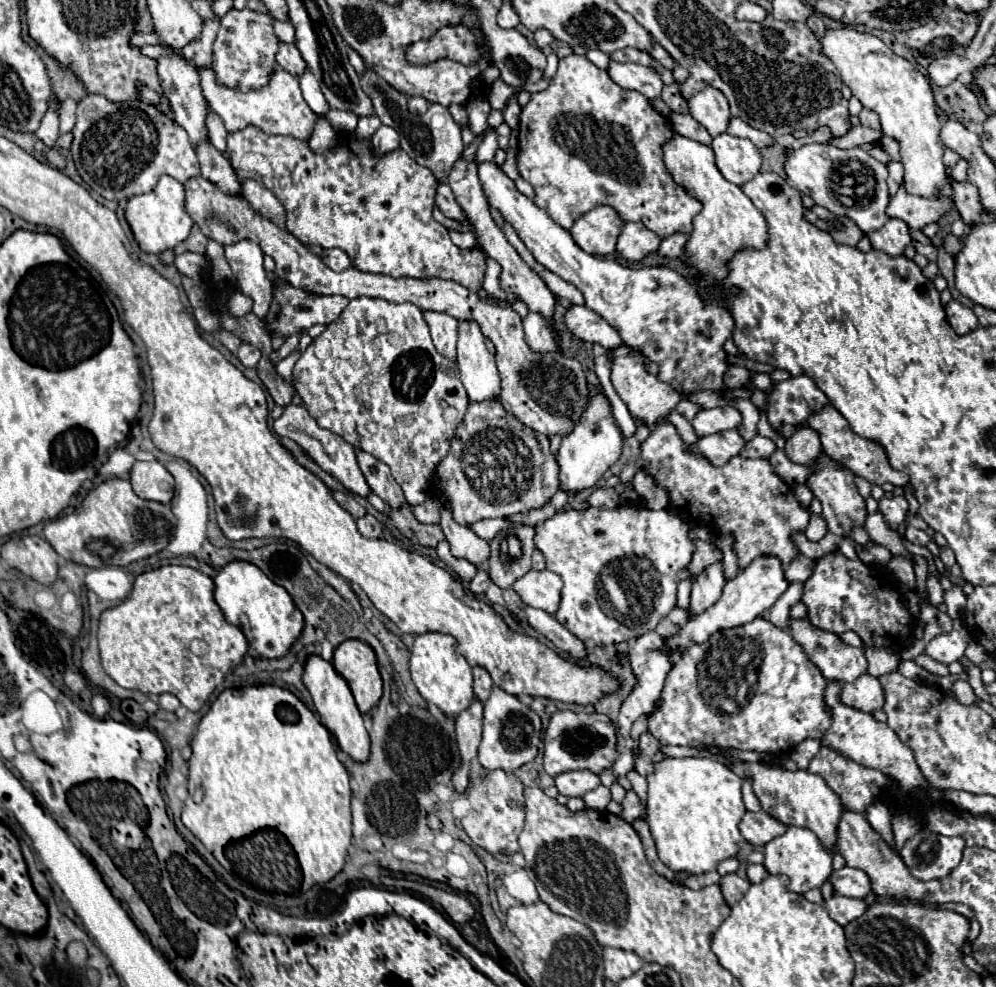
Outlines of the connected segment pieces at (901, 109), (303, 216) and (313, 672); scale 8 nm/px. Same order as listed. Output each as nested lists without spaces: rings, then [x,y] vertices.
[[[852,26],[826,28],[820,46],[822,54],[834,62],[842,82],[862,106],[878,112],[884,134],[900,140],[906,190],[918,196],[936,196],[940,186],[948,182],[948,168],[942,162],[946,146],[938,136],[940,120],[928,78],[920,74],[912,62],[894,54],[880,38],[858,32]]]
[[[246,126],[228,136],[226,152],[240,184],[244,184],[244,180],[256,180],[282,202],[286,210],[286,230],[304,246],[342,248],[352,264],[364,272],[386,274],[392,278],[442,278],[458,282],[472,292],[482,288],[486,254],[480,248],[460,250],[450,242],[448,230],[434,222],[434,184],[438,180],[404,150],[396,148],[386,156],[376,156],[370,152],[368,138],[354,140],[352,136],[342,136],[330,150],[314,152],[308,146],[308,140],[298,140],[294,136],[268,136],[256,126]]]
[[[312,654],[308,656],[306,660],[306,666],[304,666],[304,674],[302,674],[302,680],[314,700],[314,706],[316,706],[316,712],[320,716],[320,722],[328,728],[328,732],[336,738],[336,744],[340,750],[344,750],[348,756],[352,756],[354,760],[358,762],[364,762],[368,760],[370,756],[370,738],[368,738],[368,732],[364,728],[364,720],[362,720],[362,714],[358,712],[358,706],[354,702],[354,696],[346,684],[346,680],[334,670],[334,666],[324,660],[322,656],[318,654]]]

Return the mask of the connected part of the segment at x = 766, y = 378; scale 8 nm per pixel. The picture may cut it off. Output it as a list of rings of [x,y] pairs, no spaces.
[[[754,374],[754,376],[752,376],[752,384],[754,384],[758,390],[762,390],[764,394],[770,392],[770,388],[774,388],[774,380],[770,378],[770,374]]]

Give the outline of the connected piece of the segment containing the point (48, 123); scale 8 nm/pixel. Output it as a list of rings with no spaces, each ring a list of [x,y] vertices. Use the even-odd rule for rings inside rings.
[[[52,96],[52,98],[48,100],[48,110],[46,110],[42,122],[40,122],[40,128],[38,128],[34,134],[36,134],[36,138],[40,138],[46,146],[52,148],[54,142],[56,142],[56,138],[60,136],[58,126],[60,126],[60,120],[58,120],[58,98]]]

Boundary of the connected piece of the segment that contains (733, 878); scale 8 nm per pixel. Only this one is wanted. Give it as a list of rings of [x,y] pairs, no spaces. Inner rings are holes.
[[[726,874],[720,880],[720,888],[722,888],[726,904],[732,908],[746,894],[746,890],[750,888],[750,882],[744,880],[744,878],[740,878],[738,874]]]

